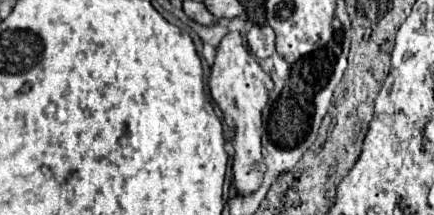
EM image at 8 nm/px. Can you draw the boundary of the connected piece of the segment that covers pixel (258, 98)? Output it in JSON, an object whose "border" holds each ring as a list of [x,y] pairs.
{"border":[[[229,33],[217,47],[217,59],[209,77],[211,97],[223,113],[223,119],[233,135],[233,185],[237,195],[251,195],[263,183],[263,155],[261,155],[261,111],[273,91],[271,77],[259,67],[253,55],[243,47],[239,33]]]}

